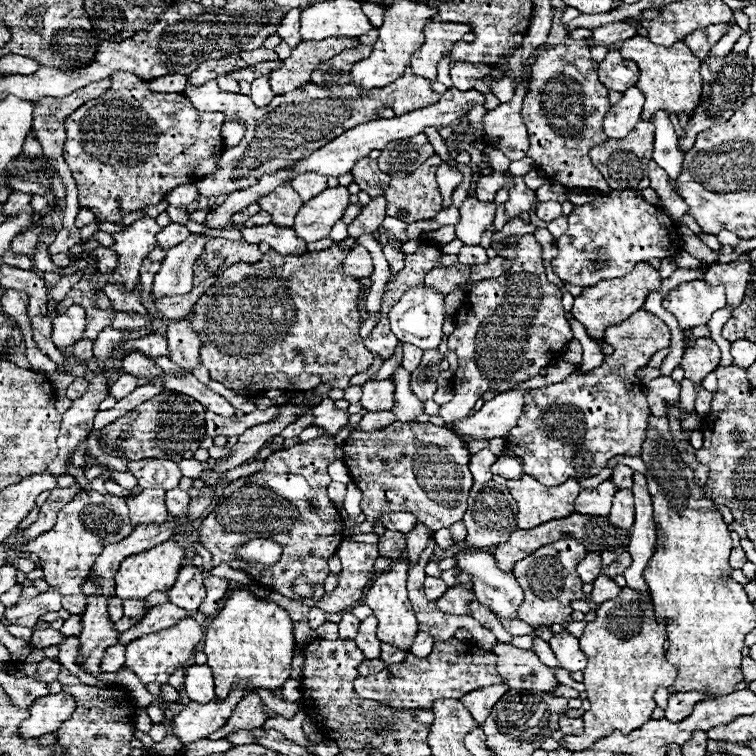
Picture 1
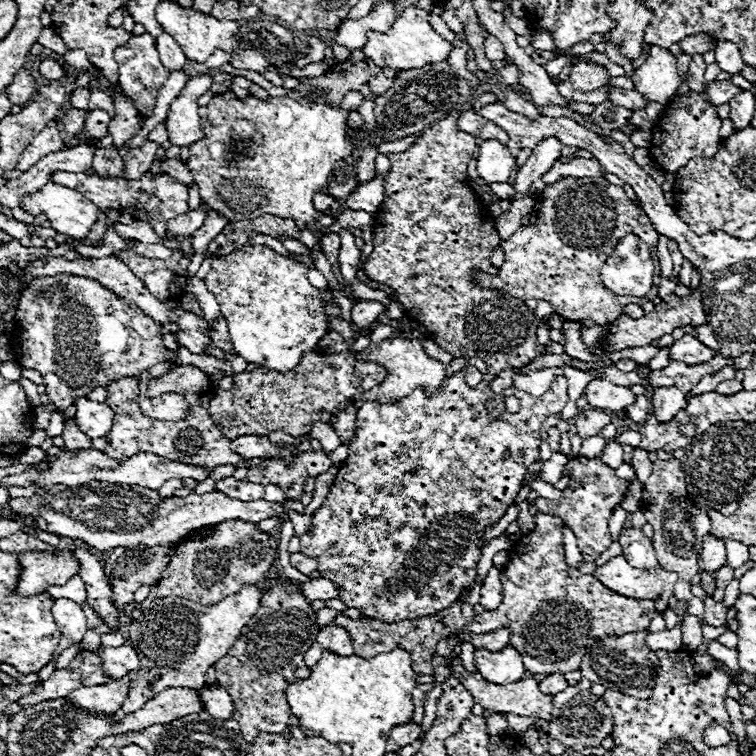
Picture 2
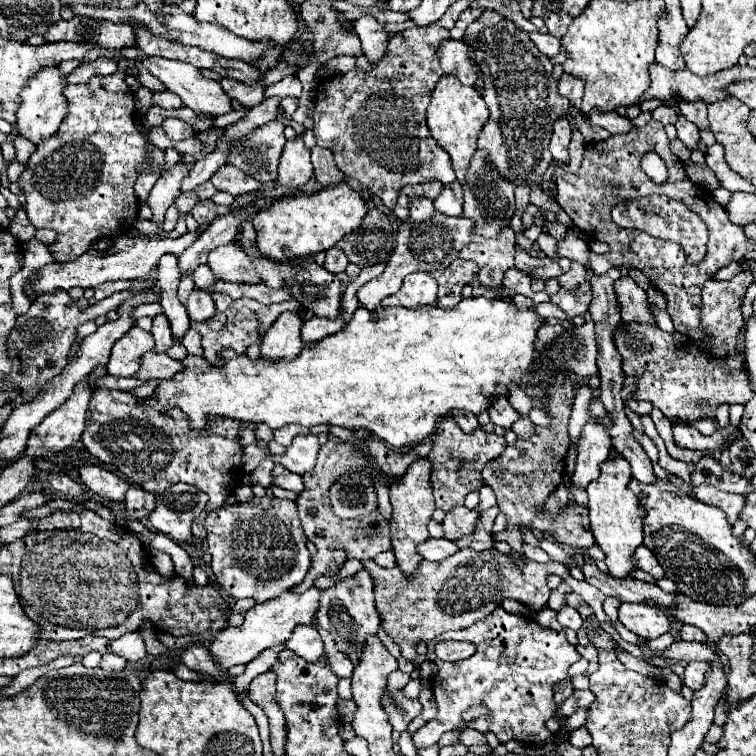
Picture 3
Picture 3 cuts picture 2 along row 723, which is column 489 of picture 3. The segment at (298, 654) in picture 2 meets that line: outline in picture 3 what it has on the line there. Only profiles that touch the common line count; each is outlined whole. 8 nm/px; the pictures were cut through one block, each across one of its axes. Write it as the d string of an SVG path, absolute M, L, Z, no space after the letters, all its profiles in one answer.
M506 226L496 238L472 236L472 244L460 252L460 258L476 262L478 282L492 288L500 286L504 274L514 268L514 248L514 230Z

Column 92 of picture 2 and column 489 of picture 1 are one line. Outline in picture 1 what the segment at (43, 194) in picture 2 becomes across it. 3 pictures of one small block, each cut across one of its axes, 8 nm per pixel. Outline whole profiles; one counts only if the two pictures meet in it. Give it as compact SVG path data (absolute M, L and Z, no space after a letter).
M466 198L460 206L460 222L456 224L456 238L468 246L480 244L482 232L494 222L496 204L484 204L476 198Z

